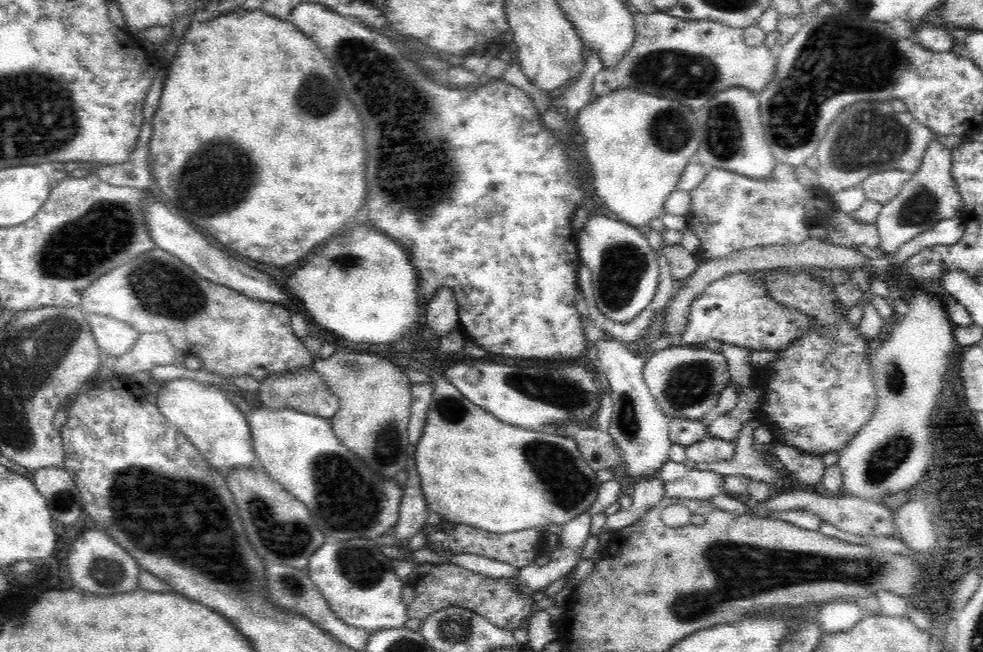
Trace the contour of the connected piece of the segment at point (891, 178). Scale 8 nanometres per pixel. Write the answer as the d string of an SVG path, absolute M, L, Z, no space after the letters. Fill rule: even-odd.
M884 170L871 174L860 186L864 189L867 199L885 205L896 198L896 195L902 190L904 181L912 175L913 172Z

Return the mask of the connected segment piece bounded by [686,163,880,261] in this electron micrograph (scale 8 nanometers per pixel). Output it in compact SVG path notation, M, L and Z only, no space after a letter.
M778 163L774 170L765 179L756 179L723 168L711 168L704 176L704 182L694 188L692 204L686 214L688 228L700 239L699 253L706 261L720 260L730 256L736 250L744 248L756 248L756 246L772 246L772 244L800 244L804 240L810 240L810 228L815 224L825 226L825 242L831 245L854 248L865 246L866 248L880 248L880 235L876 224L864 223L854 219L852 215L836 208L832 200L828 198L825 190L816 190L816 187L806 187L796 179L796 167Z

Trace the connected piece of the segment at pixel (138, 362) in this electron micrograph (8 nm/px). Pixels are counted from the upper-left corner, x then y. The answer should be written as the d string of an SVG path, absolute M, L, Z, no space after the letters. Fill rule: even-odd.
M142 333L130 352L117 357L113 366L116 375L134 375L156 366L176 364L179 356L170 338L162 333Z

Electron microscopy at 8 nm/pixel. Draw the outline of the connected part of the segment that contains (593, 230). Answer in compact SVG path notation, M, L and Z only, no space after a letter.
M594 213L588 217L588 222L582 229L575 231L579 259L582 265L588 266L592 274L592 287L598 309L616 323L627 323L647 308L658 290L660 276L656 252L650 246L645 232L634 226L629 226L618 219L611 219L604 213Z

